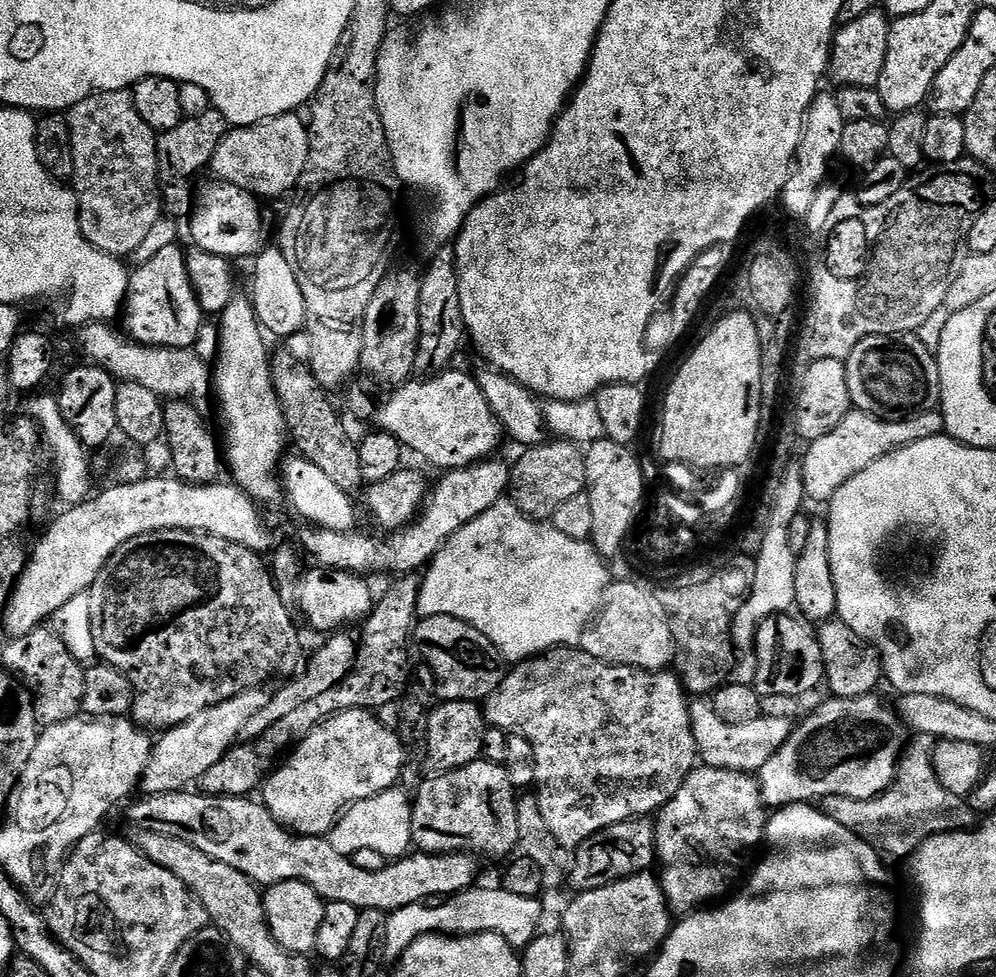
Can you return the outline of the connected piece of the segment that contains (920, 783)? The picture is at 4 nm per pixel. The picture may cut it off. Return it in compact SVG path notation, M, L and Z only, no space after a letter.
M919 734L907 741L896 767L894 791L891 794L878 796L874 800L827 796L822 801L822 811L834 818L838 826L846 826L846 830L871 844L885 857L908 858L932 836L947 832L966 832L977 827L978 813L969 806L967 799L950 794L950 790L945 790L942 782L938 782L938 774L934 774L936 742L933 736Z

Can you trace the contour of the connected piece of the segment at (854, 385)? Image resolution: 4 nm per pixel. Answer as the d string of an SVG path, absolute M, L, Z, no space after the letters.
M915 335L906 336L875 336L874 338L862 338L862 342L858 342L858 346L854 346L852 353L848 355L846 361L846 382L850 386L850 398L852 399L853 409L869 412L875 416L883 416L885 418L903 418L905 416L917 416L919 412L935 412L940 406L940 368L936 365L936 357L933 349L928 349L922 341L916 340Z

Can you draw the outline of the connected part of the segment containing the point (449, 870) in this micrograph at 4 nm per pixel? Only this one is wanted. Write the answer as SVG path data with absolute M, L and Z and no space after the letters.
M181 790L141 797L127 805L128 820L141 828L141 833L182 838L182 842L190 842L202 854L234 866L234 870L246 874L257 886L297 880L306 882L325 902L350 902L350 906L361 910L369 908L387 914L406 906L455 896L479 881L476 879L480 876L482 860L470 852L416 850L393 859L382 870L358 870L352 859L334 850L328 839L288 831L268 813L263 803L256 801L255 804L248 796L207 796L195 790Z

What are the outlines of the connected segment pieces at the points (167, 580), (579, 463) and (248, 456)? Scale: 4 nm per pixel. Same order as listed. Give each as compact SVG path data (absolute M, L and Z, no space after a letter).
M147 532L138 538L128 540L122 546L118 546L118 550L114 550L114 554L102 566L102 570L88 588L86 607L90 614L90 630L94 634L96 656L103 663L120 669L131 681L134 695L130 716L137 725L148 730L167 730L189 720L211 704L239 696L247 688L263 685L263 680L268 680L271 676L291 678L297 675L301 667L300 632L288 613L289 605L281 596L273 573L266 567L264 559L261 553L246 546L238 546L238 542L226 542L226 538L214 538L205 532Z
M548 438L533 448L524 448L521 453L516 465L513 463L510 468L510 499L531 520L551 521L558 506L563 506L570 498L585 492L585 449L581 445L571 444L569 440Z
M237 295L225 306L218 320L220 342L216 359L214 361L214 396L220 399L220 412L224 415L224 436L228 439L226 444L226 464L232 467L231 479L239 484L253 500L261 505L272 504L281 499L282 484L272 475L277 475L281 467L280 455L284 447L290 444L290 433L287 418L284 417L283 408L276 397L275 386L272 385L270 348L264 345L265 333L260 327L260 319L252 309L252 301L247 295Z

